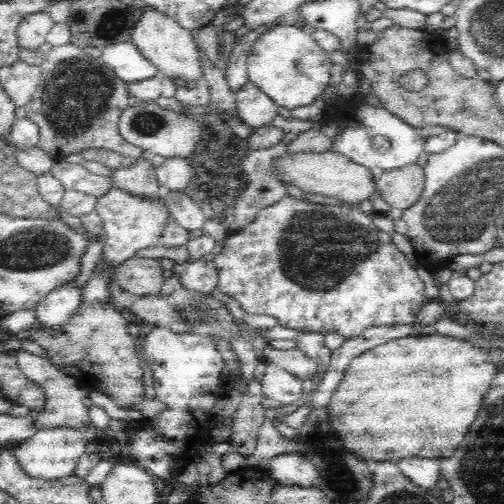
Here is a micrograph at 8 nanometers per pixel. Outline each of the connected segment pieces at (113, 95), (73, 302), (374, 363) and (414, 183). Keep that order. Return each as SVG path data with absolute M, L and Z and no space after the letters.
M71 40L60 46L53 46L43 54L43 61L38 65L41 71L41 81L32 98L24 105L25 115L31 118L40 129L38 147L50 152L55 161L64 160L67 154L80 152L85 148L106 148L127 156L134 161L143 156L140 147L131 145L121 137L118 124L130 103L131 95L128 85L108 67L101 58L94 58L88 51Z
M68 282L50 290L35 307L37 322L45 328L56 328L76 312L83 304L85 287L76 286L75 282Z
M419 334L404 336L357 356L346 368L342 382L337 386L328 404L332 424L342 436L346 448L350 448L354 454L364 459L374 458L378 462L402 456L448 458L468 434L472 422L476 420L484 404L484 398L494 386L494 376L501 370L497 356L490 358L491 354L488 352L478 352L470 344L458 340L460 339L444 340L444 336Z
M414 163L404 168L386 171L376 181L376 190L391 207L408 210L412 208L425 186L424 167Z

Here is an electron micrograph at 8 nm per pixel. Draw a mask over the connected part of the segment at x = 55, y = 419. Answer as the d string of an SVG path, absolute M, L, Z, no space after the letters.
M23 349L15 351L15 357L19 370L32 382L38 384L44 392L44 400L41 404L39 414L35 414L34 424L36 429L47 429L55 426L74 427L81 432L81 426L89 421L87 417L88 408L83 401L87 399L88 390L78 385L76 380L63 372L60 372L47 357L29 353Z

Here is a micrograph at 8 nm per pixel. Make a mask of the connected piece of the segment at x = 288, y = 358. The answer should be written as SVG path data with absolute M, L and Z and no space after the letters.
M266 345L261 351L266 362L273 364L277 369L285 370L301 381L314 380L317 364L302 350L278 350Z

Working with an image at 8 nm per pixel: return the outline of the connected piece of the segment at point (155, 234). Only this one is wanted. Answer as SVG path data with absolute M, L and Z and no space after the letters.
M114 183L109 184L109 189L95 200L95 213L103 222L102 255L113 264L120 266L129 260L139 250L160 245L163 232L170 224L171 214L166 206L165 196L170 190L162 190L155 197L135 195L128 193Z

